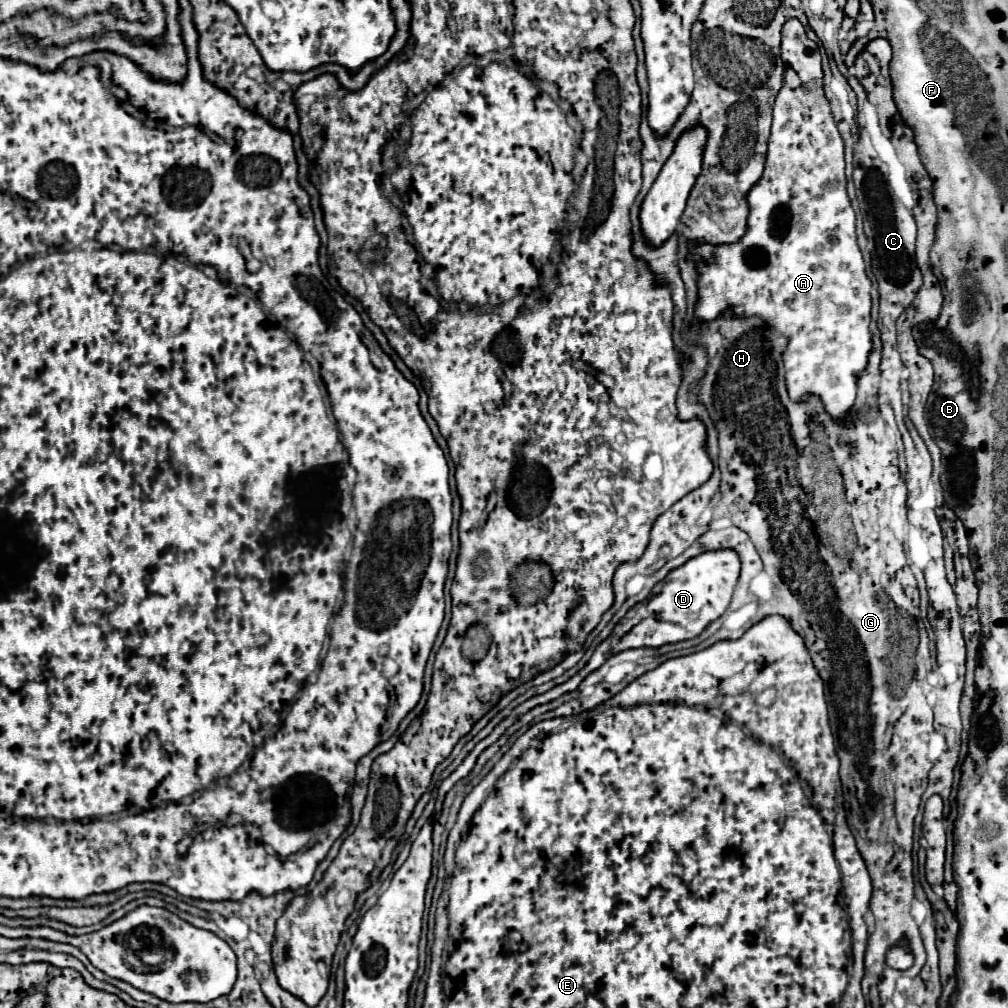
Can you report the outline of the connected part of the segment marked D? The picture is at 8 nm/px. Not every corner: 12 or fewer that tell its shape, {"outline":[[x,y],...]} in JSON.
{"outline":[[733,550],[703,552],[635,604],[585,668],[519,704],[439,786],[437,802],[527,710],[575,690],[609,656],[699,636],[729,606]]}

